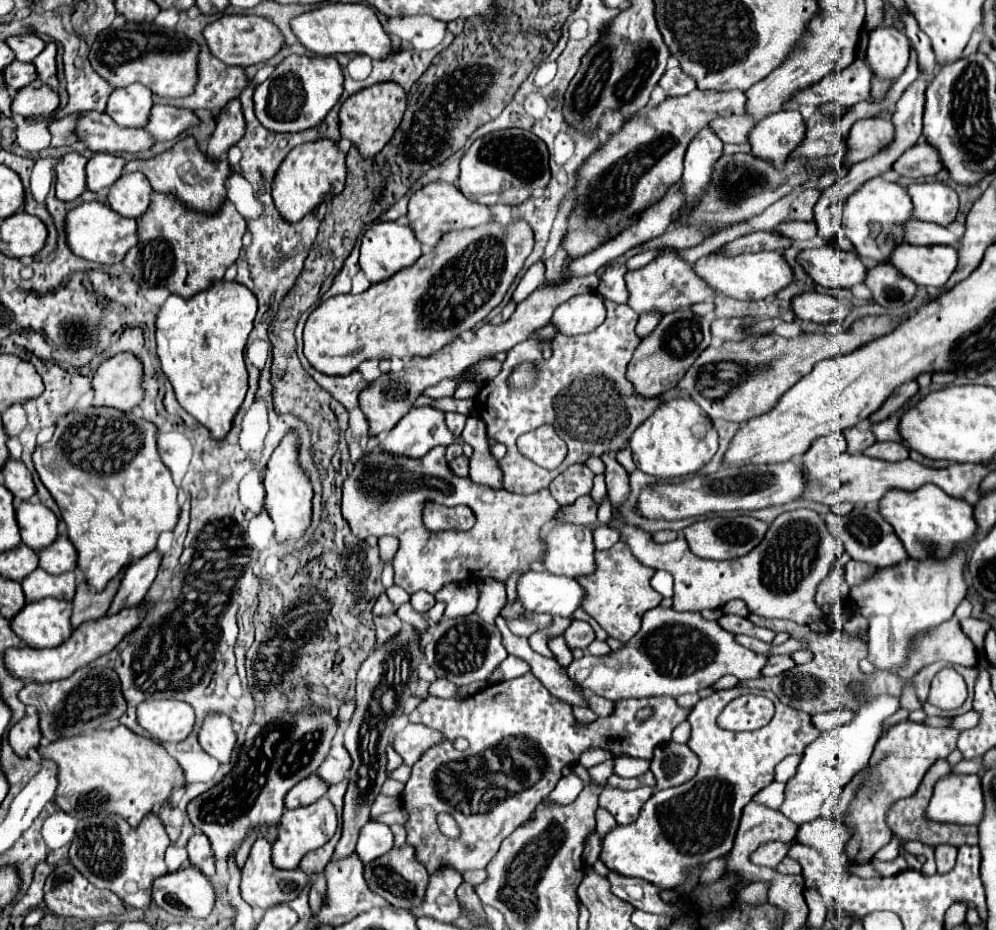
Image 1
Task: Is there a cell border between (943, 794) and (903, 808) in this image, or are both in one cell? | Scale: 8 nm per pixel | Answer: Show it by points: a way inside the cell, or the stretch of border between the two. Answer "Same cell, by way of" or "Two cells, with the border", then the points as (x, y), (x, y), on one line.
Two cells, with the border (951, 772), (947, 772), (947, 774), (936, 781), (934, 793), (932, 793), (930, 804), (926, 809), (926, 815), (931, 820), (946, 823)

